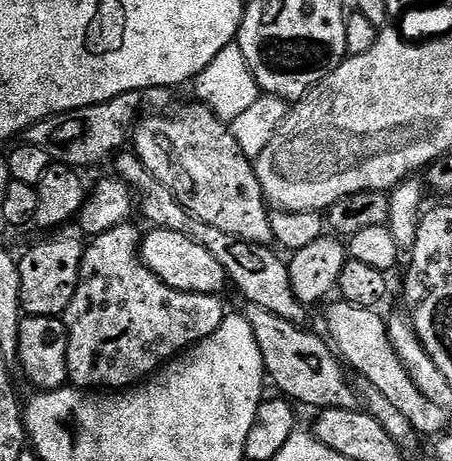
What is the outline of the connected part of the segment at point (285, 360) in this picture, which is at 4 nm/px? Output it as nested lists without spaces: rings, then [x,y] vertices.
[[[250,305],[248,309],[247,317],[263,356],[268,381],[272,385],[274,382],[284,397],[297,404],[314,406],[317,412],[358,409],[359,397],[354,383],[351,378],[349,382],[350,375],[342,359],[324,337],[321,339],[309,330],[301,330],[305,328],[298,323],[283,320],[258,306]]]

